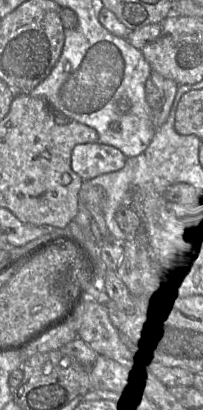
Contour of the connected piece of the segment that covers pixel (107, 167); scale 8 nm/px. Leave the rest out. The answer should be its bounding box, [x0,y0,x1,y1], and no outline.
[71,143,127,180]

